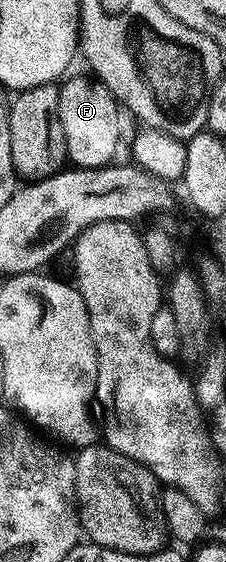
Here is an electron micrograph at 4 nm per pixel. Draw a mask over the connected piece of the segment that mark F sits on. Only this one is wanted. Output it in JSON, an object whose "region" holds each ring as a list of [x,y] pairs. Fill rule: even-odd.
{"region":[[[84,75],[65,78],[62,83],[60,120],[62,133],[66,137],[66,149],[69,151],[67,162],[72,167],[106,167],[115,160],[112,158],[120,147],[122,108],[110,89],[106,89],[95,78]]]}

